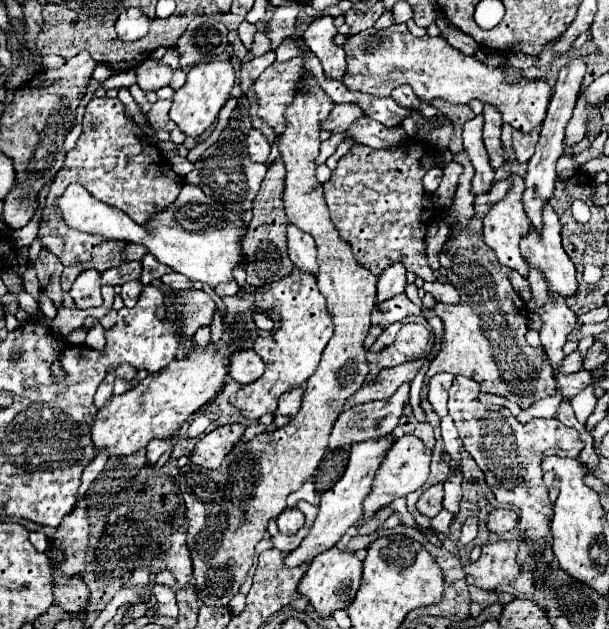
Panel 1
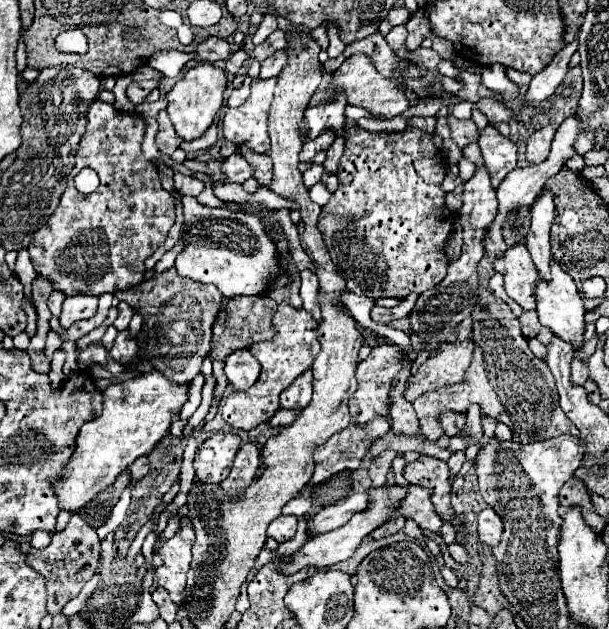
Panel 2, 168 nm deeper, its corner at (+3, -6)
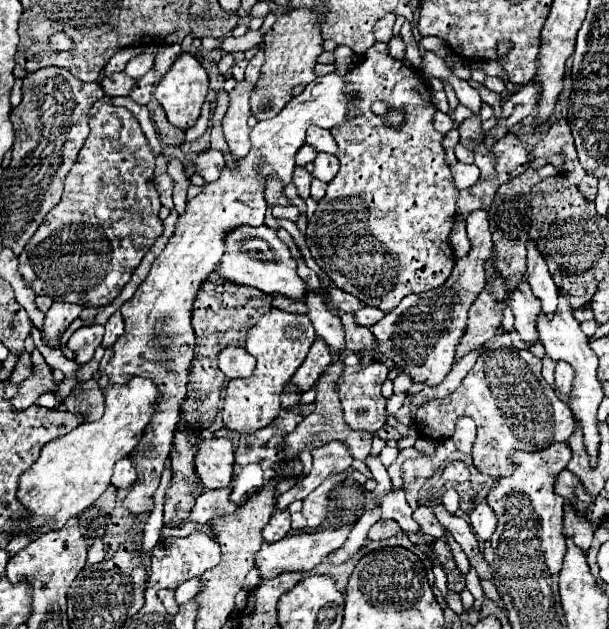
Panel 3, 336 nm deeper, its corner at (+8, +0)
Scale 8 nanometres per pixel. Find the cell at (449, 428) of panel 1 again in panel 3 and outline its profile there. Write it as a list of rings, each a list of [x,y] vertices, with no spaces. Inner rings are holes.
[[[453,460],[453,462],[449,462],[449,464],[443,468],[441,476],[443,476],[443,480],[447,480],[447,482],[465,482],[465,480],[469,478],[469,470],[467,470],[467,466],[465,466],[463,460]]]

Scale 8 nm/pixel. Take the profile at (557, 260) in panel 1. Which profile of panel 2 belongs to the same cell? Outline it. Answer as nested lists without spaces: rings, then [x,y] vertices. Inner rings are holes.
[[[554,260],[550,262],[550,268],[552,268],[552,280],[550,282],[538,280],[538,284],[536,284],[536,300],[538,300],[536,312],[538,312],[540,324],[550,328],[552,334],[562,338],[564,342],[570,342],[574,350],[582,350],[582,346],[584,346],[584,330],[586,330],[586,322],[584,322],[586,310],[582,306],[580,292],[576,288],[572,276],[568,272],[564,272]]]

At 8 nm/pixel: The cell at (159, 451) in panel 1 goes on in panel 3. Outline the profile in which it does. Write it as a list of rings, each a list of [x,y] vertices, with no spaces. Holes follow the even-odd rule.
[[[119,460],[115,464],[115,472],[113,472],[113,478],[111,478],[111,484],[115,484],[117,488],[127,488],[135,482],[137,478],[137,472],[135,472],[135,466],[133,462],[129,460]]]

